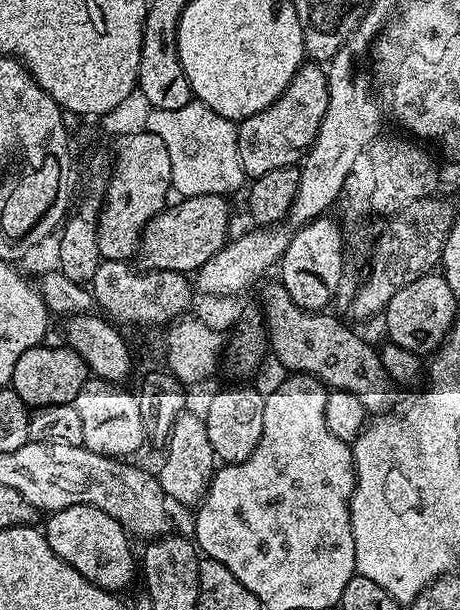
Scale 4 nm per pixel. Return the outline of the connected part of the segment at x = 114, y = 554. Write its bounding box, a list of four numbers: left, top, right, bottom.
[44,504,136,592]

